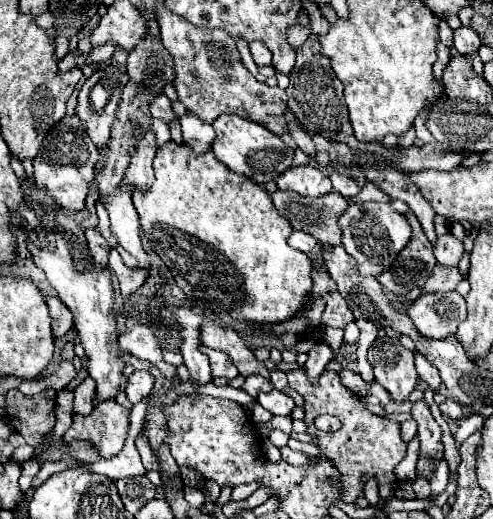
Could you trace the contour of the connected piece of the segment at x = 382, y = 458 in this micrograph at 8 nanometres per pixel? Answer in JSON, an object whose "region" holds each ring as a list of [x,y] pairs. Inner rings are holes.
{"region":[[[305,369],[289,371],[287,379],[289,386],[305,397],[305,419],[303,421],[307,423],[307,433],[317,437],[315,443],[325,451],[325,457],[331,459],[341,473],[339,499],[343,503],[353,503],[359,497],[363,497],[363,487],[369,479],[375,479],[379,485],[399,483],[393,471],[403,461],[407,453],[407,443],[401,439],[401,433],[399,433],[401,427],[397,421],[371,413],[363,405],[363,401],[341,383],[339,373],[335,371],[323,371],[319,383],[309,382]],[[323,413],[329,413],[341,419],[343,427],[339,429],[339,433],[325,433],[313,425],[315,415],[323,415]]]}

